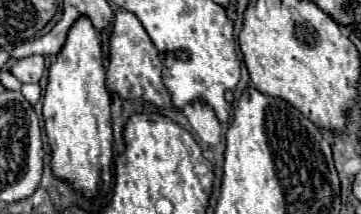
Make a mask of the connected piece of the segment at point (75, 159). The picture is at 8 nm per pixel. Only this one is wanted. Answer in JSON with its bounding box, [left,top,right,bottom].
[43,17,113,197]

